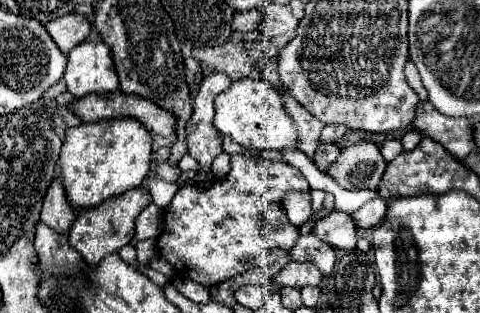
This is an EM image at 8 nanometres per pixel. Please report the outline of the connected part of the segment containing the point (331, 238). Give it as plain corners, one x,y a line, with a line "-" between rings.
330,211
326,217
314,225
314,235
318,235
324,243
340,249
354,249
358,239
358,227
354,227
352,213
346,211

